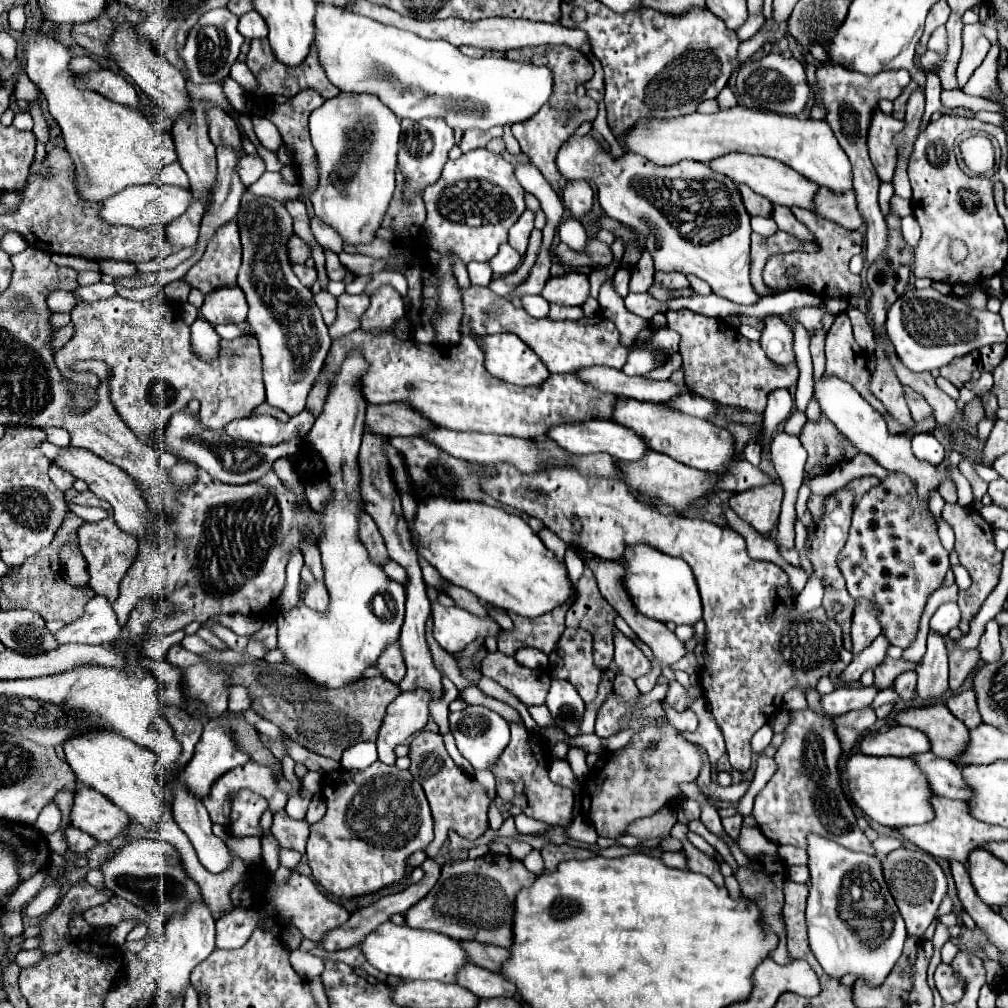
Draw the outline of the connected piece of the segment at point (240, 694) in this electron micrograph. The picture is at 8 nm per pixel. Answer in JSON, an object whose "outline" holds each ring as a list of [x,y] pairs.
{"outline":[[[231,686],[227,696],[229,696],[229,708],[231,708],[231,712],[245,712],[249,708],[247,688],[243,688],[243,686]]]}

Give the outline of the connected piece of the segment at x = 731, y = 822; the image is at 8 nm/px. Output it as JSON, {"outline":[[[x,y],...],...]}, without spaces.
{"outline":[[[733,816],[733,818],[723,818],[723,828],[725,828],[725,832],[727,832],[733,840],[737,840],[739,830],[741,830],[741,818],[739,818],[739,816]]]}

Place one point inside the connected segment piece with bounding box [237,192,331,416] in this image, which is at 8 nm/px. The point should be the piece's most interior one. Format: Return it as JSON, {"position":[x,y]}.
{"position":[294,340]}

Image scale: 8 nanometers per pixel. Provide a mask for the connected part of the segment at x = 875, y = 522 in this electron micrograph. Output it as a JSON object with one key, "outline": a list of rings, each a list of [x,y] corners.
{"outline":[[[889,472],[877,488],[871,488],[853,510],[853,524],[845,548],[837,556],[839,570],[853,600],[869,600],[879,608],[881,632],[901,648],[913,644],[927,598],[943,586],[949,570],[949,552],[943,548],[933,516],[923,508],[913,480],[901,472]]]}

